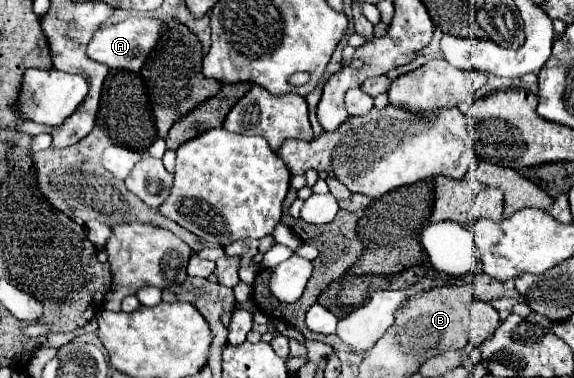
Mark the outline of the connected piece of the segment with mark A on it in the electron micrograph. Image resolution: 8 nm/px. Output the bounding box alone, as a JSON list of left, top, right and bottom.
[86,17,164,71]

